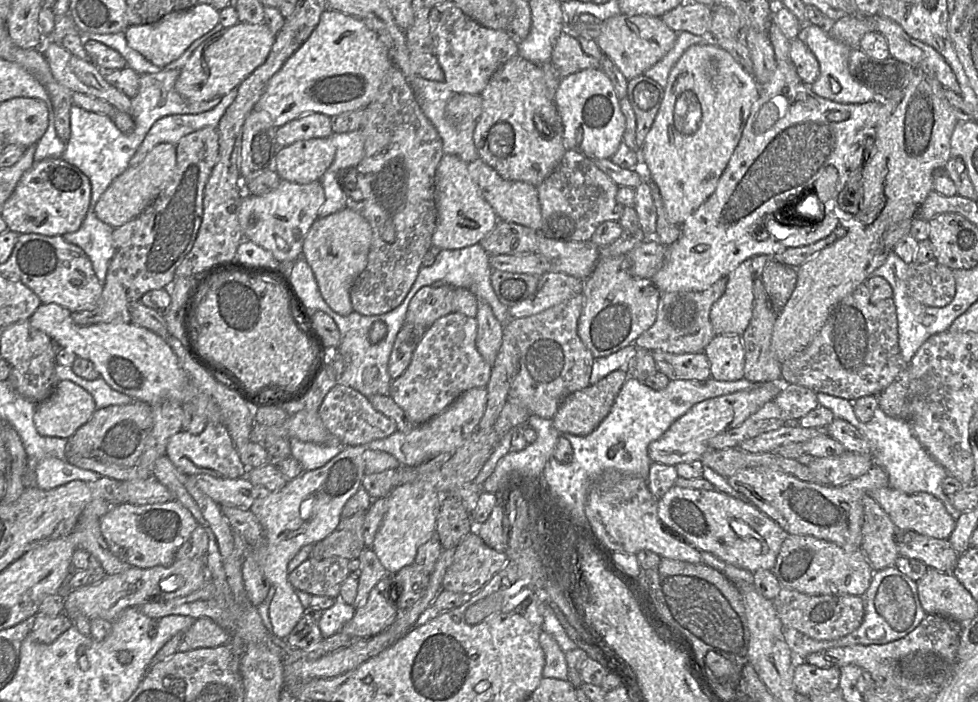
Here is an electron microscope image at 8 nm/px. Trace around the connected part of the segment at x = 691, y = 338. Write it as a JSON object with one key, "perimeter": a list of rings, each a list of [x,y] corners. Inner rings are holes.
{"perimeter":[[[724,277],[703,291],[662,293],[655,323],[635,340],[635,346],[650,352],[660,350],[673,354],[704,352],[705,347],[716,336],[710,321],[710,311],[725,292],[726,284],[727,277]]]}

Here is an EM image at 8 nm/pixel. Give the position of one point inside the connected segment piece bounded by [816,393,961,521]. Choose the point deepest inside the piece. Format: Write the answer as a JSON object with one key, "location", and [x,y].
{"location":[910,469]}

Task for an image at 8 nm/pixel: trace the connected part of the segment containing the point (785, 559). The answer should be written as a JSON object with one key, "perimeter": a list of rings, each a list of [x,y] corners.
{"perimeter":[[[787,535],[771,571],[782,588],[813,596],[860,597],[868,589],[874,572],[861,549],[845,549],[833,542],[809,535]]]}

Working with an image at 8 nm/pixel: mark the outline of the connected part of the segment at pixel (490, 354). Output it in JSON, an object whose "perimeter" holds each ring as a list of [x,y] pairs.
{"perimeter":[[[478,299],[475,319],[478,323],[477,350],[492,366],[502,345],[504,325],[497,320],[490,305],[483,299]]]}

